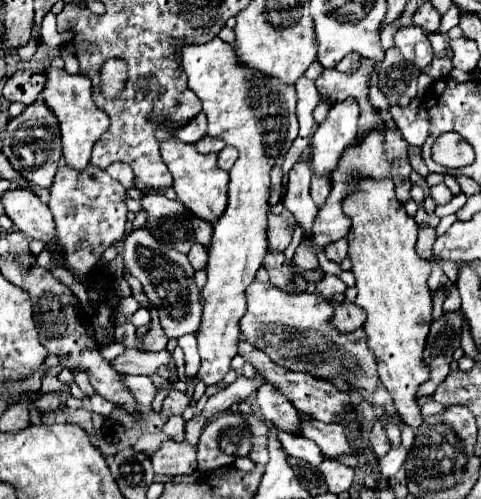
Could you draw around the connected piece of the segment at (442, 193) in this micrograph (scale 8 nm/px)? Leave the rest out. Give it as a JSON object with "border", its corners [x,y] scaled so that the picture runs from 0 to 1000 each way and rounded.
{"border":[[[909,369],[896,377],[896,397],[904,401],[904,409],[929,409],[942,397],[942,389],[925,369]]]}

